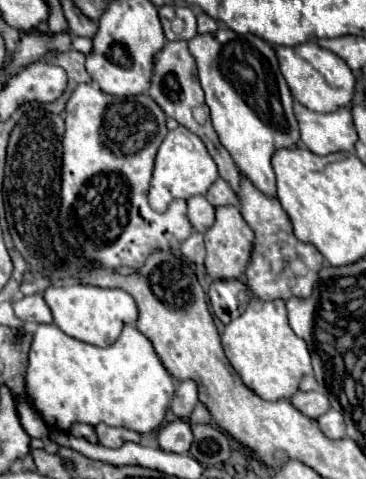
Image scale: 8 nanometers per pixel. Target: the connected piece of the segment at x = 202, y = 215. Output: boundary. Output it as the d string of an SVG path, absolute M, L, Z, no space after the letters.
M190 197L188 199L188 219L198 233L206 233L216 221L214 207L206 201L206 197Z

